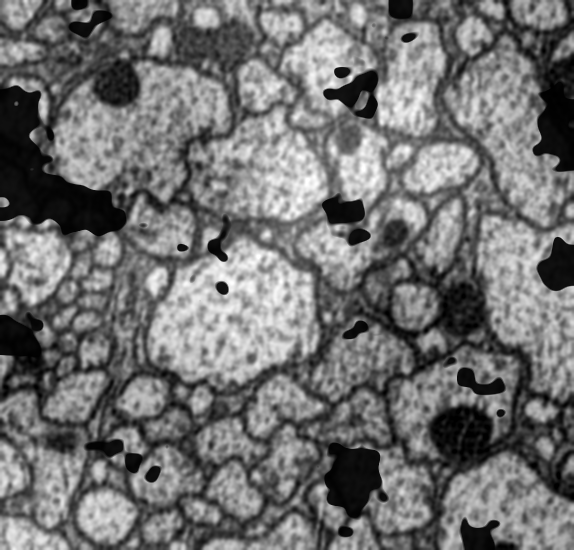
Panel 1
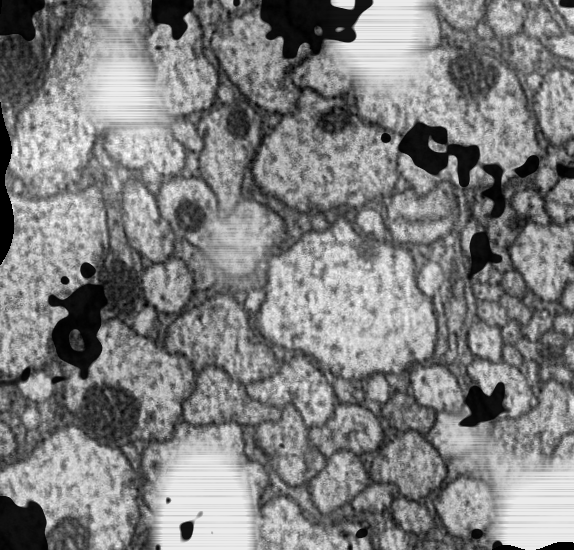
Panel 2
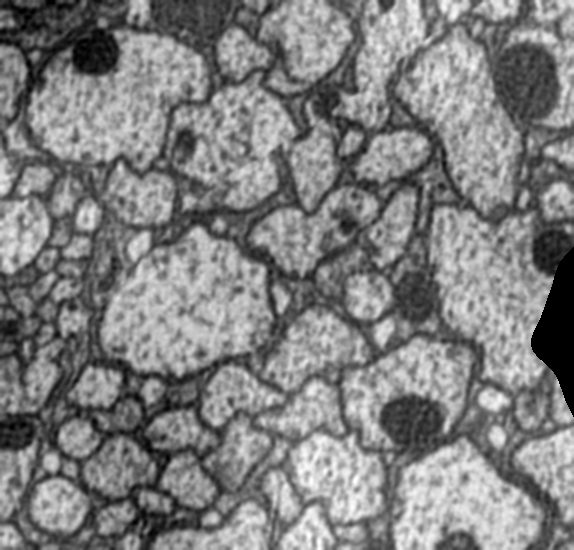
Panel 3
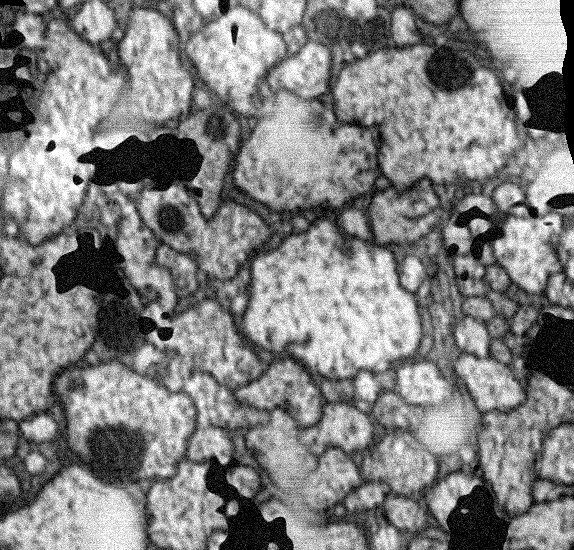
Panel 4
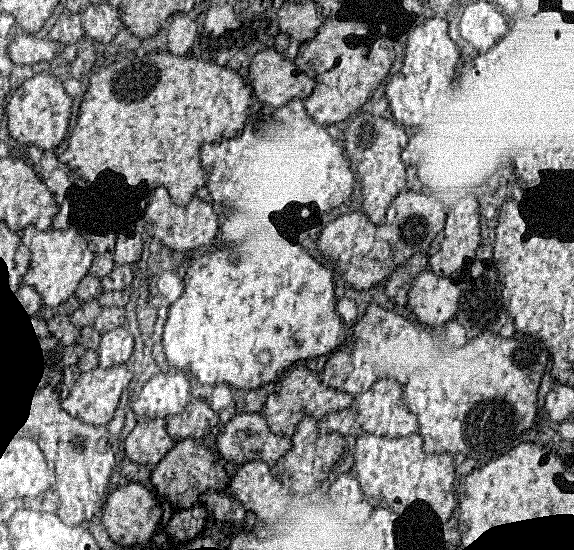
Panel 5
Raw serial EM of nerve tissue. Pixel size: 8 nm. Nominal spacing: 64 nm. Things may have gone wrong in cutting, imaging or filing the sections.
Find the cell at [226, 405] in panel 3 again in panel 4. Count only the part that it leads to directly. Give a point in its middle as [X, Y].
[287, 386]

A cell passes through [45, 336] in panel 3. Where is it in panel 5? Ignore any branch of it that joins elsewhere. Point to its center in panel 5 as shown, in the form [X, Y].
[86, 363]

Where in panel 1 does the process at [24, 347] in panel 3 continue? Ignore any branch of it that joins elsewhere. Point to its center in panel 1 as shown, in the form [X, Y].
[47, 379]

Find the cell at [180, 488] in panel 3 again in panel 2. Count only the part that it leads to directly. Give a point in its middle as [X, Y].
[345, 477]

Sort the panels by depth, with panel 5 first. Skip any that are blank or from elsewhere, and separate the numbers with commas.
5, 2, 4, 1, 3

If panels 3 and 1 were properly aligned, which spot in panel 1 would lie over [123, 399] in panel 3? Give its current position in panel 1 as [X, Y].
[170, 406]

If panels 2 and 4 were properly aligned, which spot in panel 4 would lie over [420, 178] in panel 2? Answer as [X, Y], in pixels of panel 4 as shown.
[400, 178]

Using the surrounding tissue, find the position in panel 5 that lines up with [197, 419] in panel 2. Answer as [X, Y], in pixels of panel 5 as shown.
[401, 430]

